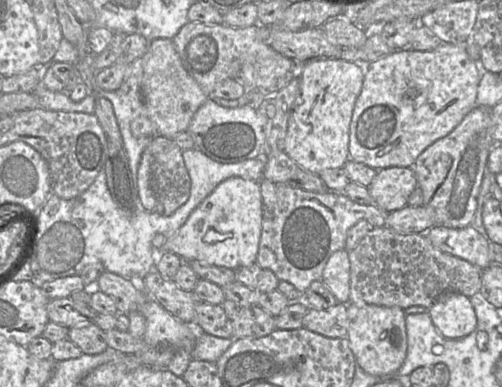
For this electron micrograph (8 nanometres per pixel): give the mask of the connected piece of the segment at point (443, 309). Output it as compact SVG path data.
M446 292L438 297L428 313L438 332L447 339L462 339L477 326L470 298L457 292Z

